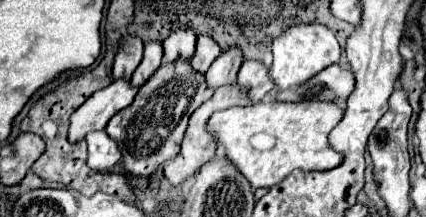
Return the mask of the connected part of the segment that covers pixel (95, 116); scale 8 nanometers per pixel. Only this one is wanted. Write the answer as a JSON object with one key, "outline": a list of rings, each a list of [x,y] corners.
{"outline":[[[113,79],[111,85],[91,95],[73,115],[69,125],[69,139],[77,143],[91,131],[101,131],[109,119],[121,109],[129,107],[139,89],[131,85],[129,79]]]}

